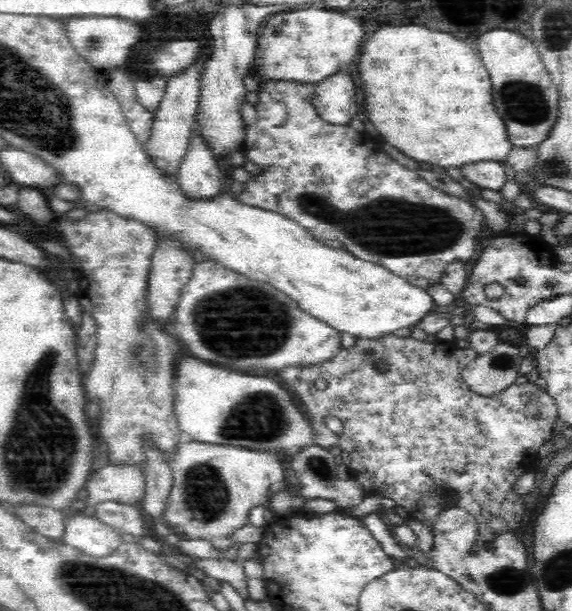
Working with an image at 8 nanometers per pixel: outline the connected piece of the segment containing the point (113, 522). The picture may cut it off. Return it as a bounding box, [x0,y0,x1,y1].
[94,501,147,539]

